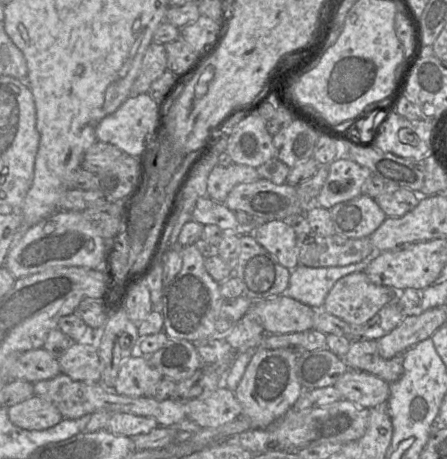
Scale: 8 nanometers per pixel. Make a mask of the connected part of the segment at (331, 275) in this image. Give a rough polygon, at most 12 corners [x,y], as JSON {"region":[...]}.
{"region":[[368,260],[320,268],[299,264],[285,294],[322,310],[334,284],[364,272]]}

